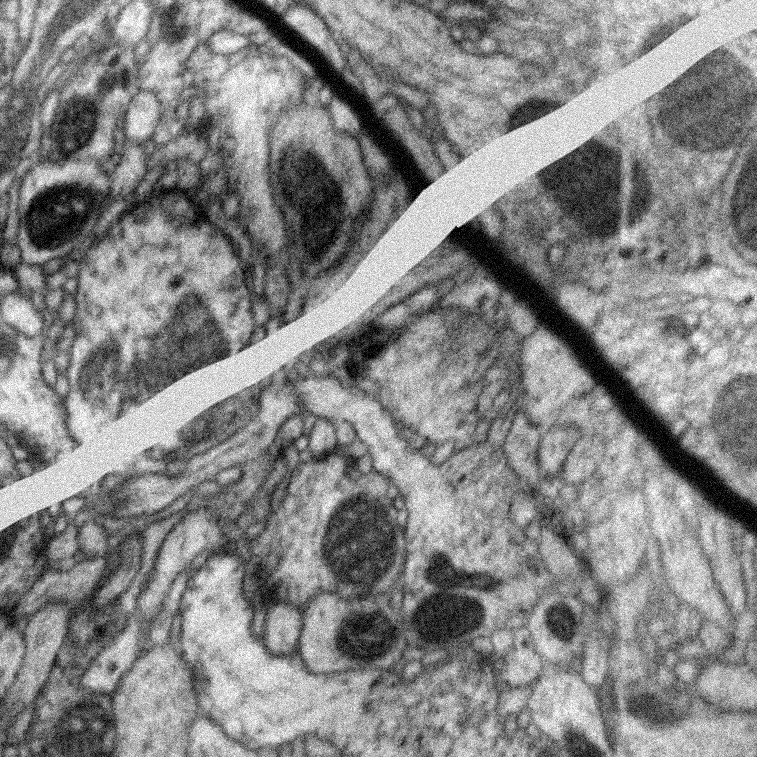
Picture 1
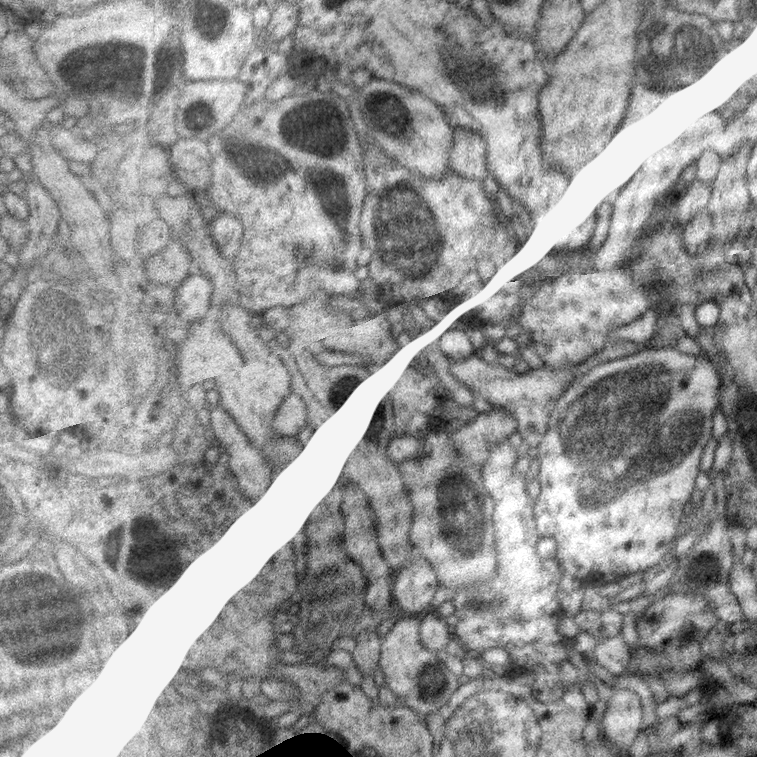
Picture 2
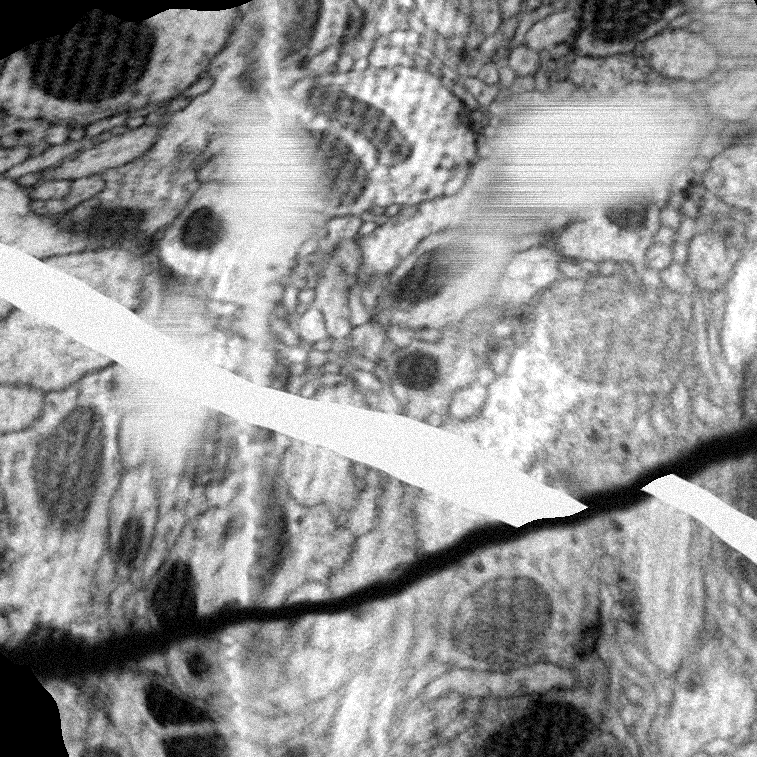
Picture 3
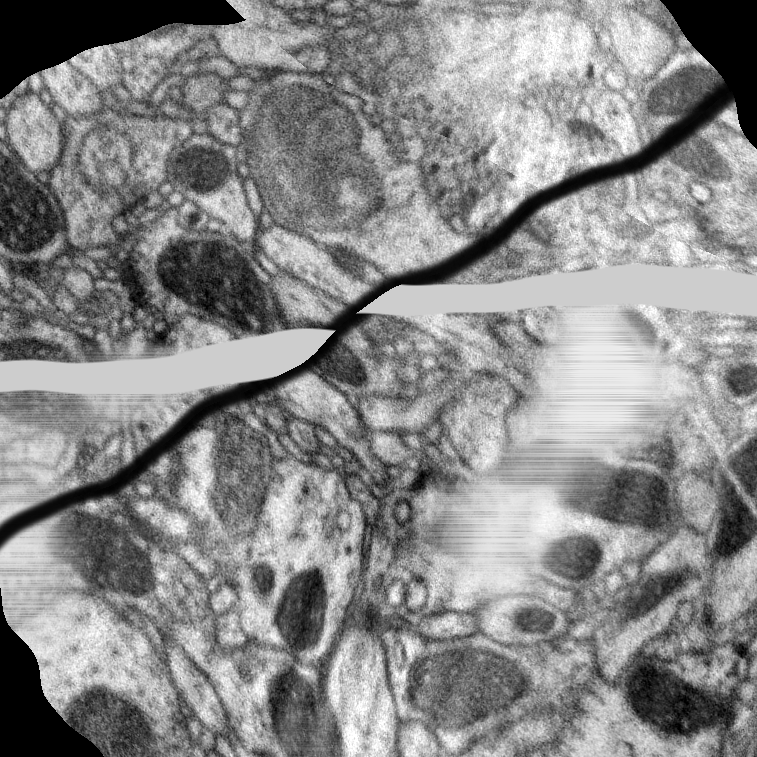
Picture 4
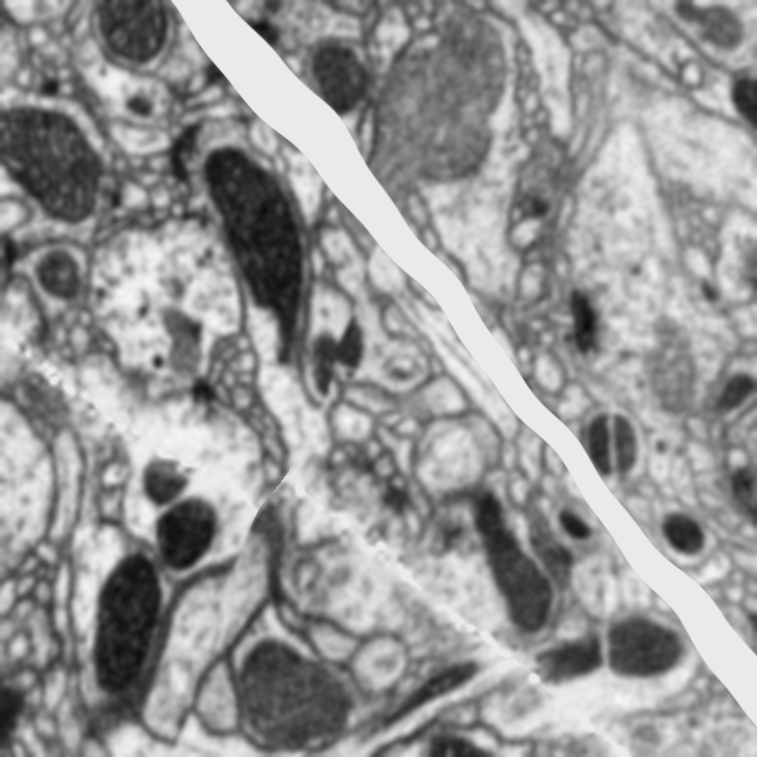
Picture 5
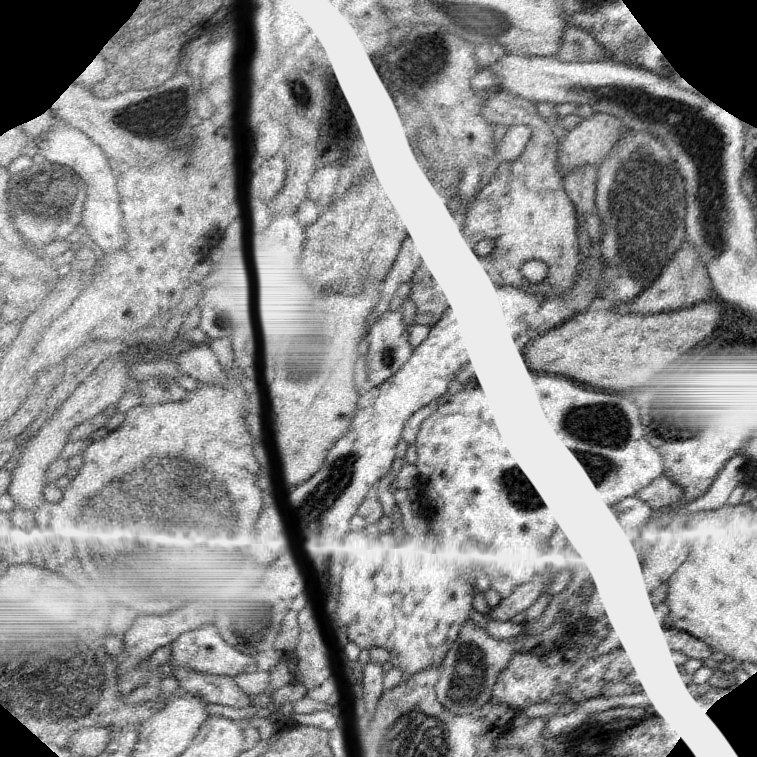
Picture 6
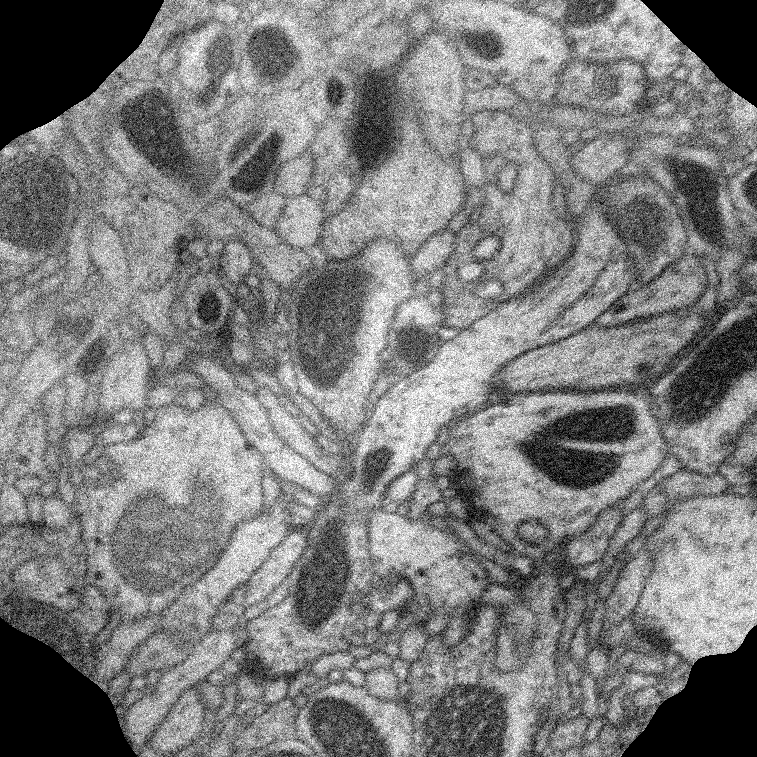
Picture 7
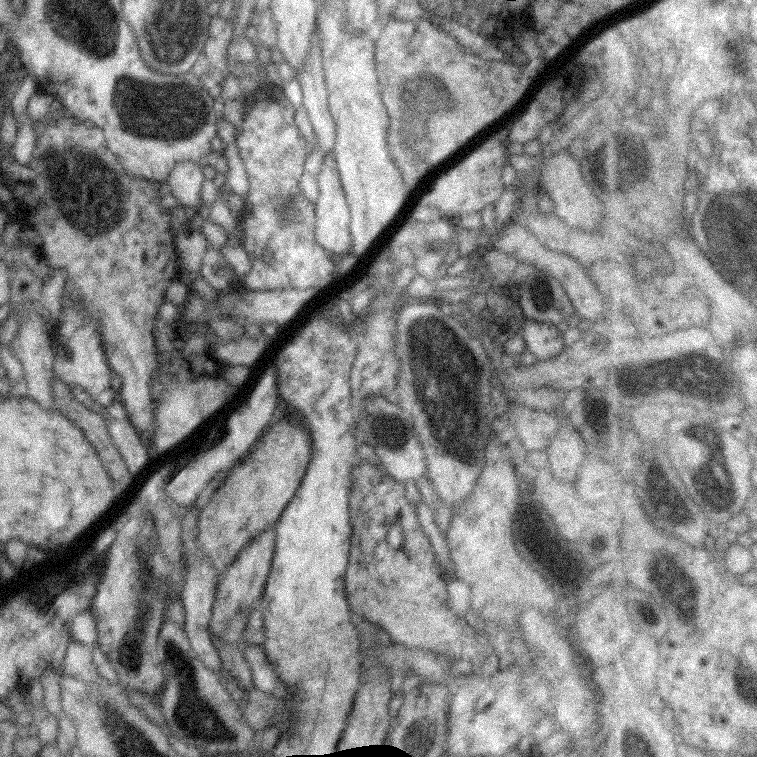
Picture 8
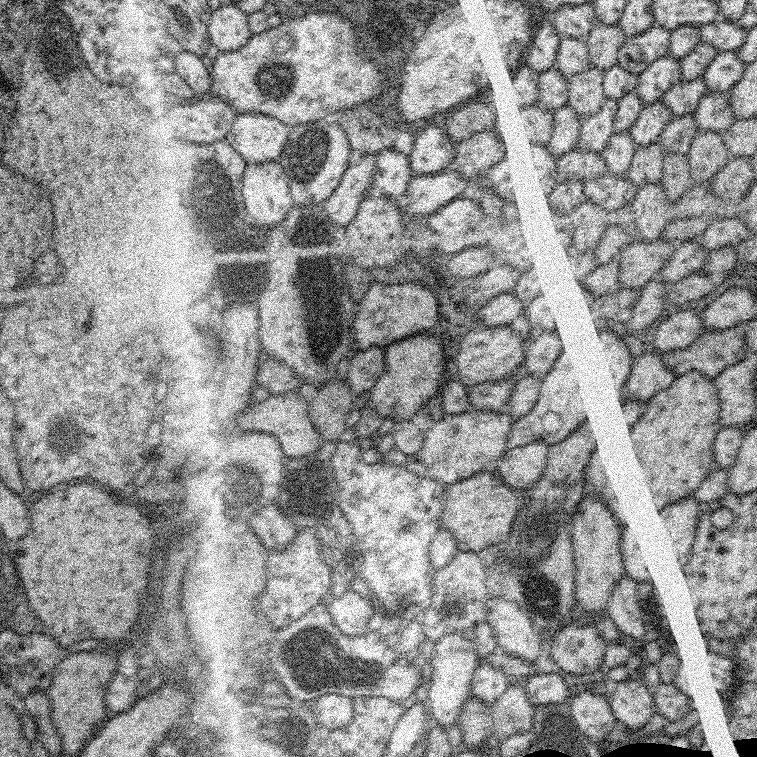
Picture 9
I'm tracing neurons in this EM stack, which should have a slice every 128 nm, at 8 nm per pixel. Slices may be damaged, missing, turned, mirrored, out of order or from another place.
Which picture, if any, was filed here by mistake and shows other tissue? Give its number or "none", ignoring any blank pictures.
9

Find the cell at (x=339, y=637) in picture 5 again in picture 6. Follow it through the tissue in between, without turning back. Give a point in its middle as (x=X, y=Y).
(x=580, y=185)

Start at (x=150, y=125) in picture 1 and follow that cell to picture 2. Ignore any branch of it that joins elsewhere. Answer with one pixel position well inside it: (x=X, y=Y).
(x=612, y=654)

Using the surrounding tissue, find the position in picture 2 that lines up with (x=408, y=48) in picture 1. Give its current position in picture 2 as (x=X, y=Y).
(x=313, y=686)

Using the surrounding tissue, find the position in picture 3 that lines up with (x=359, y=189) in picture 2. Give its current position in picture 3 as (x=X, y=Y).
(x=201, y=515)

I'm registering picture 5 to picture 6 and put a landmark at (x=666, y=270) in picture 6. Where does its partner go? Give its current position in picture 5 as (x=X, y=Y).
(x=236, y=686)

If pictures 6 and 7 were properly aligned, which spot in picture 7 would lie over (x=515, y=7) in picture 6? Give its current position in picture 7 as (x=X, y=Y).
(x=505, y=31)

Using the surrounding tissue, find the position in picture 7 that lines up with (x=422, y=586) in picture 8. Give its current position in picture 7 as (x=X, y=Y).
(x=498, y=202)

